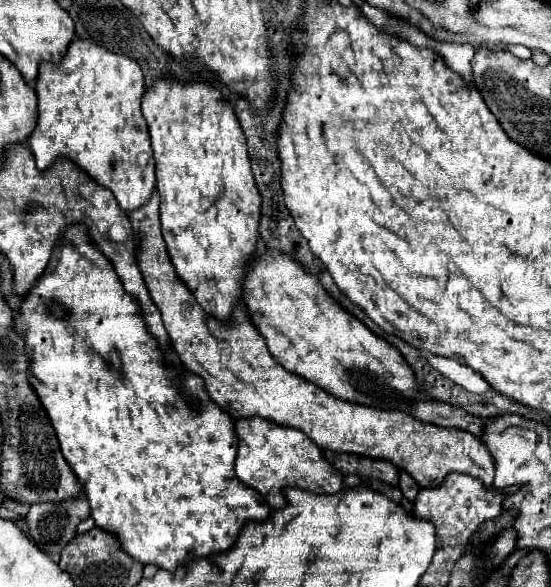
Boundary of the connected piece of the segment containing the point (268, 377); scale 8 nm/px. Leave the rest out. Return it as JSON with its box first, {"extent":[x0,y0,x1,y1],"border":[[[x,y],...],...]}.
{"extent":[129,191,495,487],"border":[[[153,191],[151,199],[141,205],[141,209],[129,213],[129,221],[133,225],[135,259],[149,289],[151,301],[161,311],[173,351],[191,373],[205,381],[209,397],[223,407],[223,411],[233,415],[233,419],[257,415],[277,425],[293,427],[309,435],[309,439],[323,449],[387,459],[395,467],[405,469],[419,483],[419,487],[437,487],[451,471],[471,475],[481,479],[485,485],[491,485],[495,475],[493,457],[473,433],[423,423],[405,411],[381,411],[377,407],[341,401],[315,383],[285,371],[271,357],[263,337],[249,321],[243,305],[233,309],[229,323],[221,323],[203,311],[195,295],[177,277],[169,259],[165,241],[161,237],[159,205],[159,193]]]}

